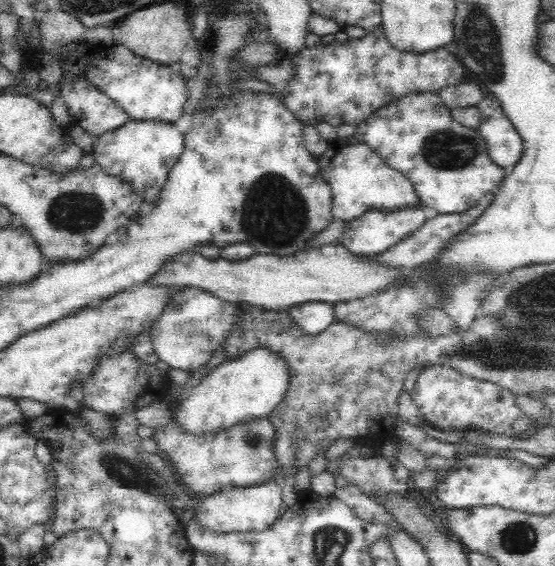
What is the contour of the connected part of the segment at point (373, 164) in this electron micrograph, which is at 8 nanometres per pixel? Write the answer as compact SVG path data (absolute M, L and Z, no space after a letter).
M357 134L337 148L335 144L328 144L326 151L316 161L321 176L329 183L333 195L331 213L337 220L348 223L368 210L392 211L421 205L413 183L404 174L390 167Z

